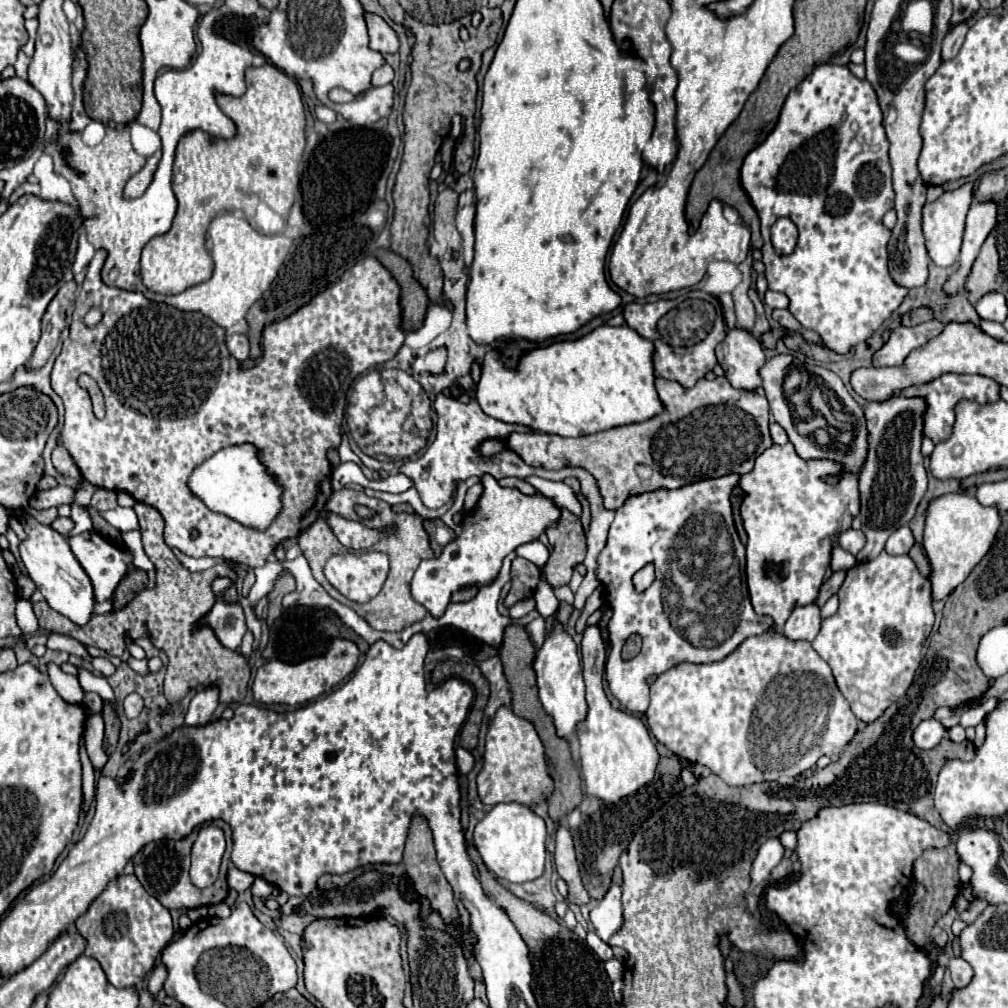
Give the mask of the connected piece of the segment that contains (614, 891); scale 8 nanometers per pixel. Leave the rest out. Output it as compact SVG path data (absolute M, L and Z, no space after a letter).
M612 885L610 891L604 895L604 899L598 901L596 909L590 913L590 921L596 929L596 935L602 941L608 941L622 925L622 887Z

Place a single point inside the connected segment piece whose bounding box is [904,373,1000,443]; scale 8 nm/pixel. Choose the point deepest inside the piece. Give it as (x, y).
(942, 395)

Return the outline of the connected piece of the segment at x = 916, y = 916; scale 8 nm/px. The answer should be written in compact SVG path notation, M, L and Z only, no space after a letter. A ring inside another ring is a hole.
M950 843L948 847L942 849L934 849L934 853L924 853L916 863L914 863L914 879L924 883L928 893L924 897L924 901L918 907L910 909L910 915L904 919L904 927L906 927L906 935L908 939L918 945L924 947L930 941L930 931L934 927L934 923L952 907L958 891L960 891L960 879L958 879L958 857L956 857L956 849L954 843Z

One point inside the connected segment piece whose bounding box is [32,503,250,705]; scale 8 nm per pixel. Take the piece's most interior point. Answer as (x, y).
(169, 615)

